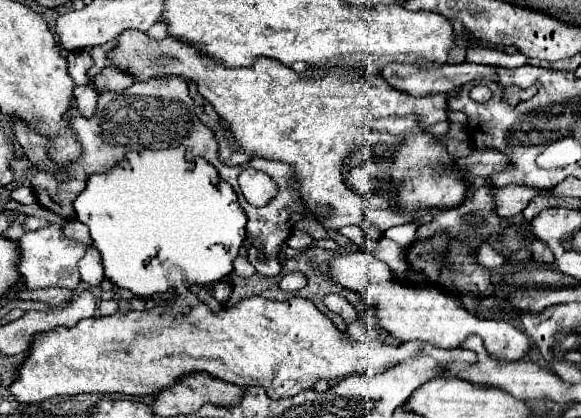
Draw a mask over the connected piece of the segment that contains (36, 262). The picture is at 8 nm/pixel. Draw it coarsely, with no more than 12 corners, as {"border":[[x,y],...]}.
{"border":[[61,224],[25,232],[21,280],[27,288],[81,282],[77,242],[61,238]]}

